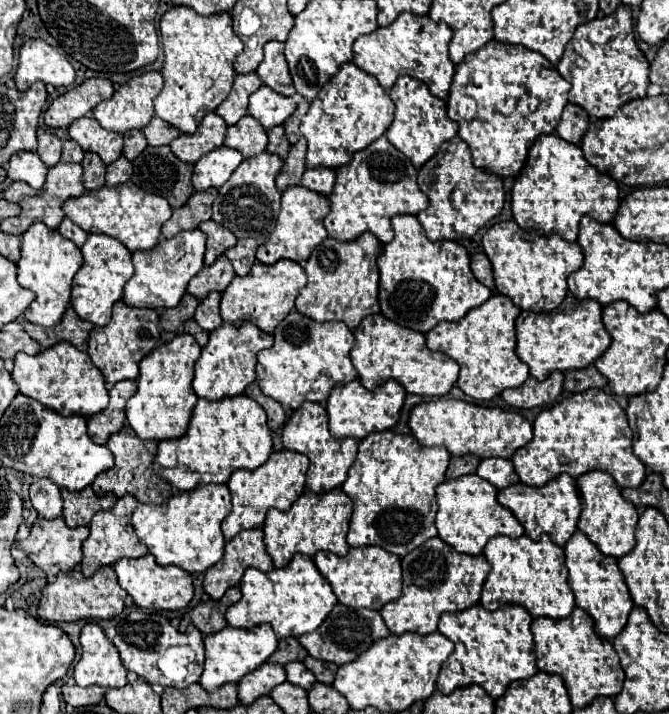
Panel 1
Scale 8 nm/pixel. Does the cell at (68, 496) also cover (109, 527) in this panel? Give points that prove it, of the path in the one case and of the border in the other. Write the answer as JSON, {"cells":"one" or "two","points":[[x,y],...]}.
{"cells":"two","points":[[89,526],[94,515],[98,511],[112,509],[116,504],[117,498]]}

